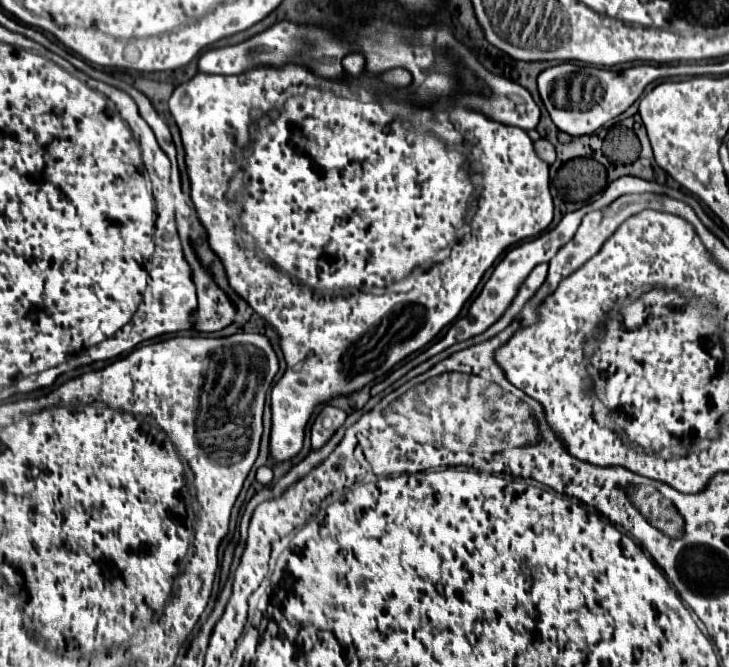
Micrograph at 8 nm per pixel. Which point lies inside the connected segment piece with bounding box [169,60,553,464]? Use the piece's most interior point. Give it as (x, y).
(338, 196)

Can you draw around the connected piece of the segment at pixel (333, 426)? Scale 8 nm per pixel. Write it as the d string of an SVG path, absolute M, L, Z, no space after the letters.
M325 406L311 428L313 450L319 450L321 446L325 446L329 438L344 424L346 417L347 414L344 411L337 410L333 406Z

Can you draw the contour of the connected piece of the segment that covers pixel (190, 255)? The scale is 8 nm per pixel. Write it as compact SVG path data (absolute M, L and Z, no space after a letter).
M185 252L185 260L191 266L193 282L197 286L197 296L199 296L199 306L197 312L193 314L193 328L199 332L223 330L233 322L235 306L199 264L195 252Z

